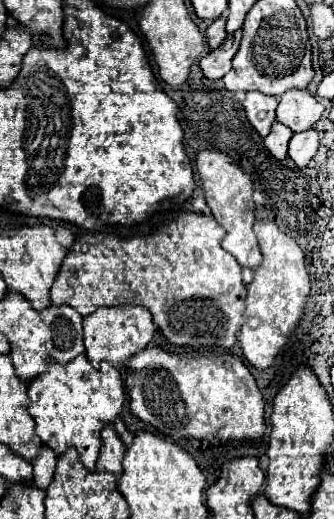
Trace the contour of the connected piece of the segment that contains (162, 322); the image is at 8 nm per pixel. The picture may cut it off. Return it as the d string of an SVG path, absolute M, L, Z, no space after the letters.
M180 213L176 219L164 221L158 231L140 237L118 237L115 232L106 230L85 231L77 237L72 251L68 251L62 261L58 279L52 287L52 303L70 305L82 317L92 315L98 307L142 305L152 313L154 323L170 345L190 347L204 353L228 353L236 345L238 331L246 321L246 287L242 283L242 267L228 251L222 249L222 239L224 229L216 223L216 219L198 213Z

